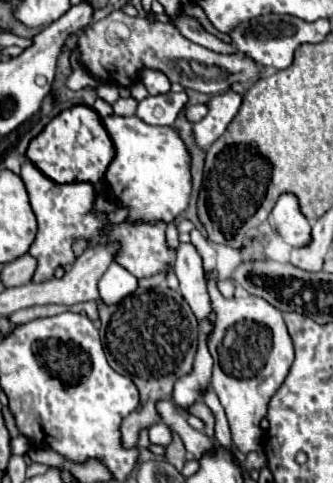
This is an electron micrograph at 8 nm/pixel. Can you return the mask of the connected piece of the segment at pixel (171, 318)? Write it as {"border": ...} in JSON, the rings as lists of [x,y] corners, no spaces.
{"border":[[[168,286],[138,288],[134,296],[130,294],[114,306],[106,306],[98,300],[98,310],[102,320],[100,336],[108,364],[116,372],[130,376],[140,390],[140,406],[136,412],[130,412],[124,418],[124,424],[120,424],[120,442],[124,448],[132,448],[142,428],[160,422],[156,402],[172,400],[170,396],[174,382],[192,370],[194,354],[198,348],[196,318],[182,294],[170,290]]]}

